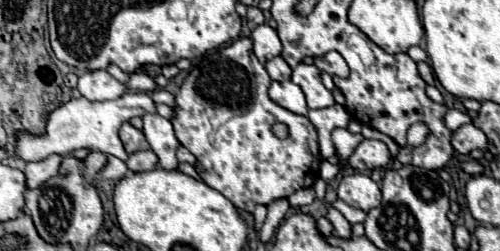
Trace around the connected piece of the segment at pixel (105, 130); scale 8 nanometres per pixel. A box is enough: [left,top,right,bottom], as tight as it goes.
[17,93,155,161]

